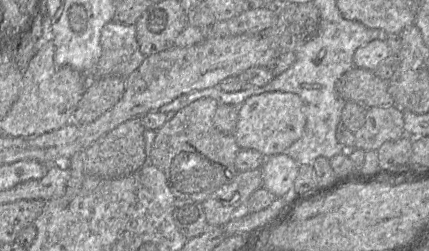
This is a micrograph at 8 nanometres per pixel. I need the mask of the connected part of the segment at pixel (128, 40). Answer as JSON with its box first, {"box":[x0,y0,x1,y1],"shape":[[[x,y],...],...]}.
{"box":[91,19,145,78],"shape":[[[114,19],[100,34],[101,56],[91,71],[91,78],[108,75],[126,77],[136,70],[145,56],[136,40],[135,24],[121,24]]]}

